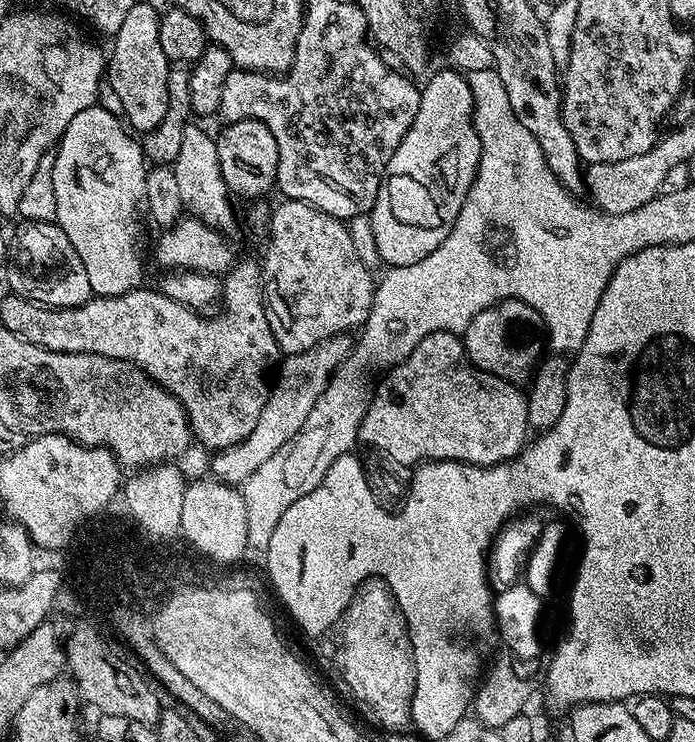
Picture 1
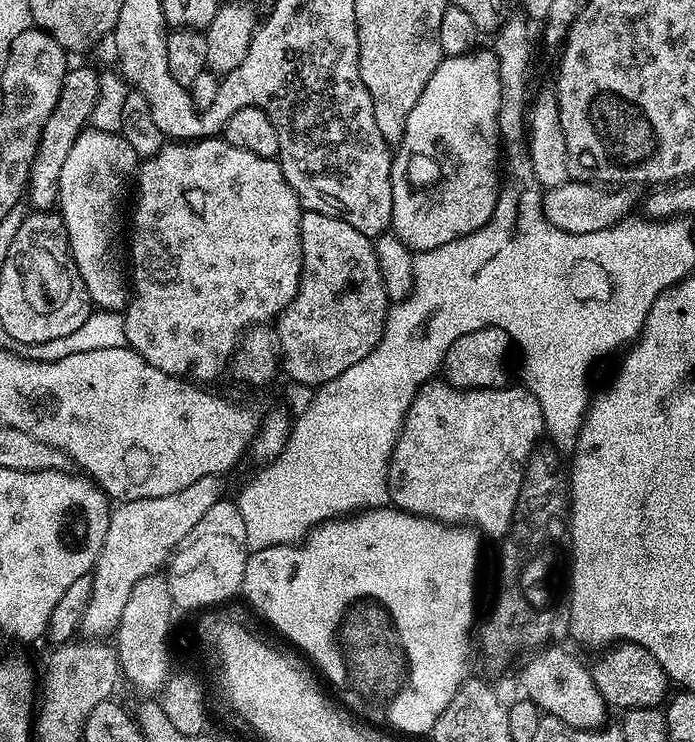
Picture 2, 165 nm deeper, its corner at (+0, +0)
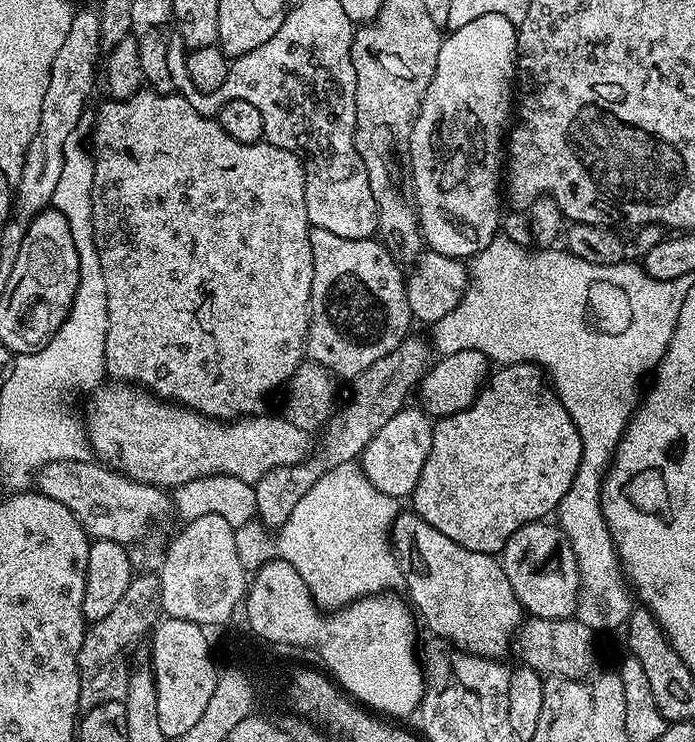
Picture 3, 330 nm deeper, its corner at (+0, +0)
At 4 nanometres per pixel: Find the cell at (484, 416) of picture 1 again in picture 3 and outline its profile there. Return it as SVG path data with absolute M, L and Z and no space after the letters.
M535 364L500 366L491 373L490 386L481 391L471 406L458 414L441 416L433 423L433 446L430 448L425 466L422 467L421 477L418 478L417 485L413 488L410 508L430 526L434 526L434 530L442 530L442 534L446 534L446 538L454 538L454 542L458 542L458 546L466 546L466 550L475 552L500 554L507 546L509 538L518 529L526 527L527 524L543 521L555 513L557 506L562 502L562 494L566 494L566 490L570 490L570 484L574 482L574 476L578 474L580 462L582 462L582 438L578 438L578 430L574 426L574 422L570 418L566 406L562 406L558 394L552 389L544 370L536 367Z

